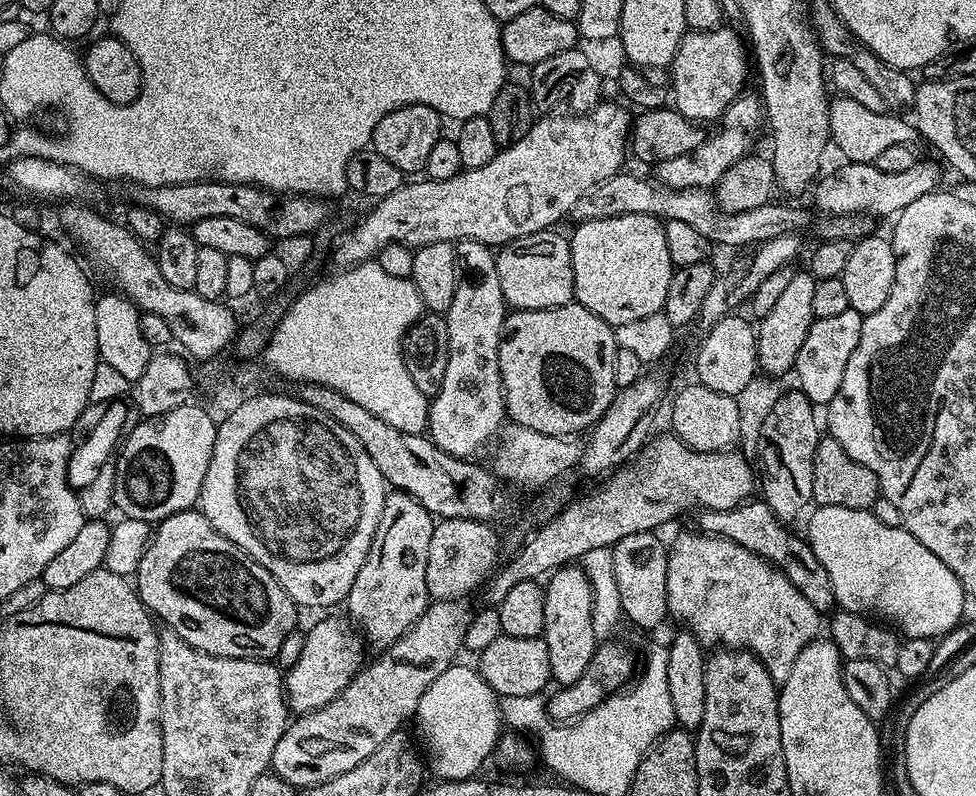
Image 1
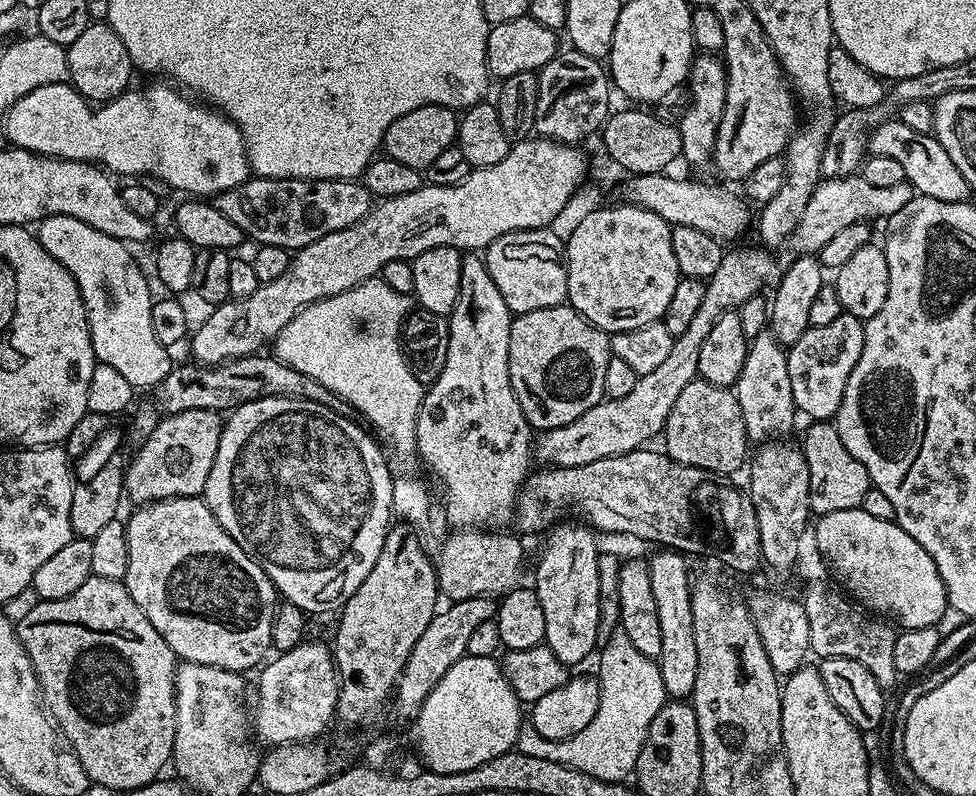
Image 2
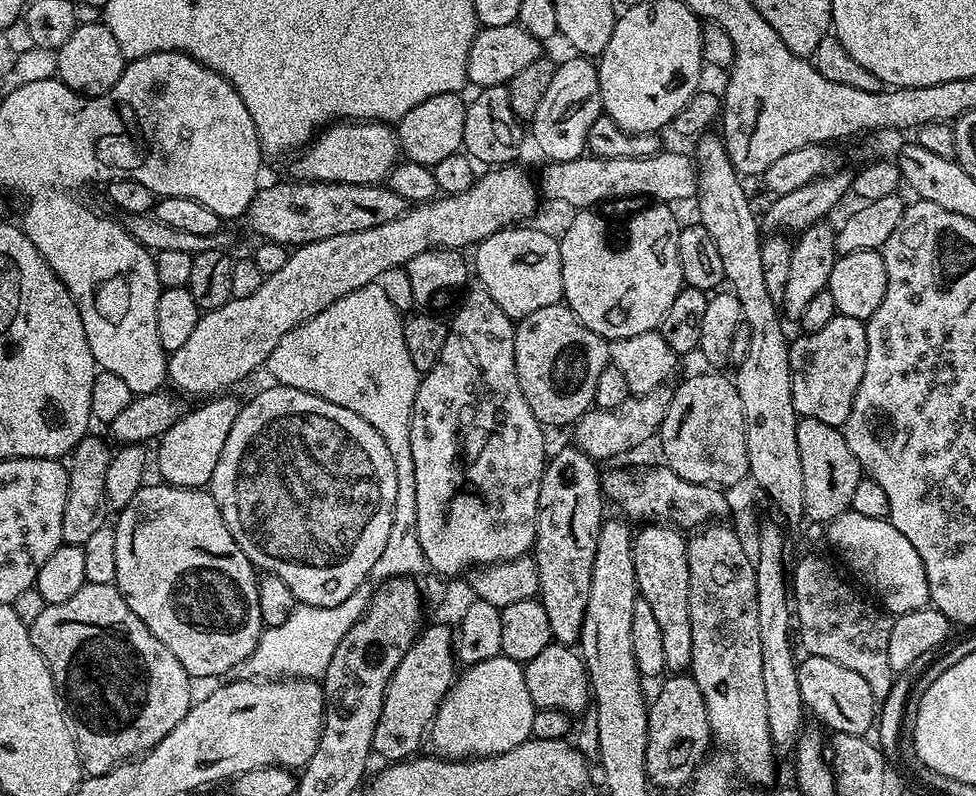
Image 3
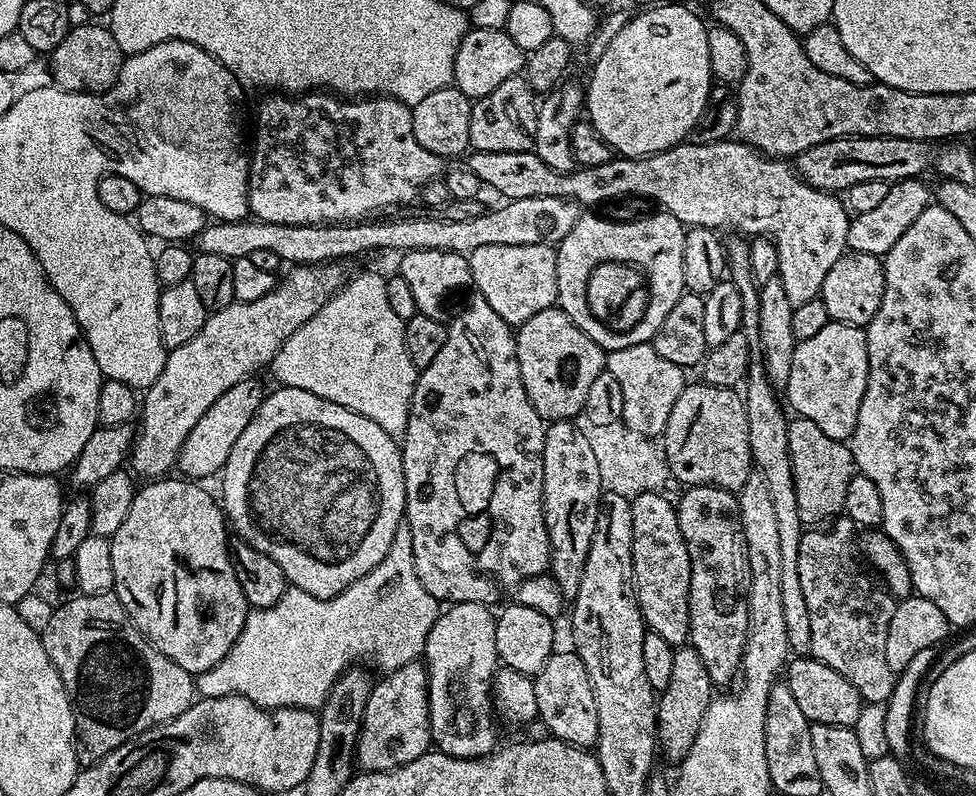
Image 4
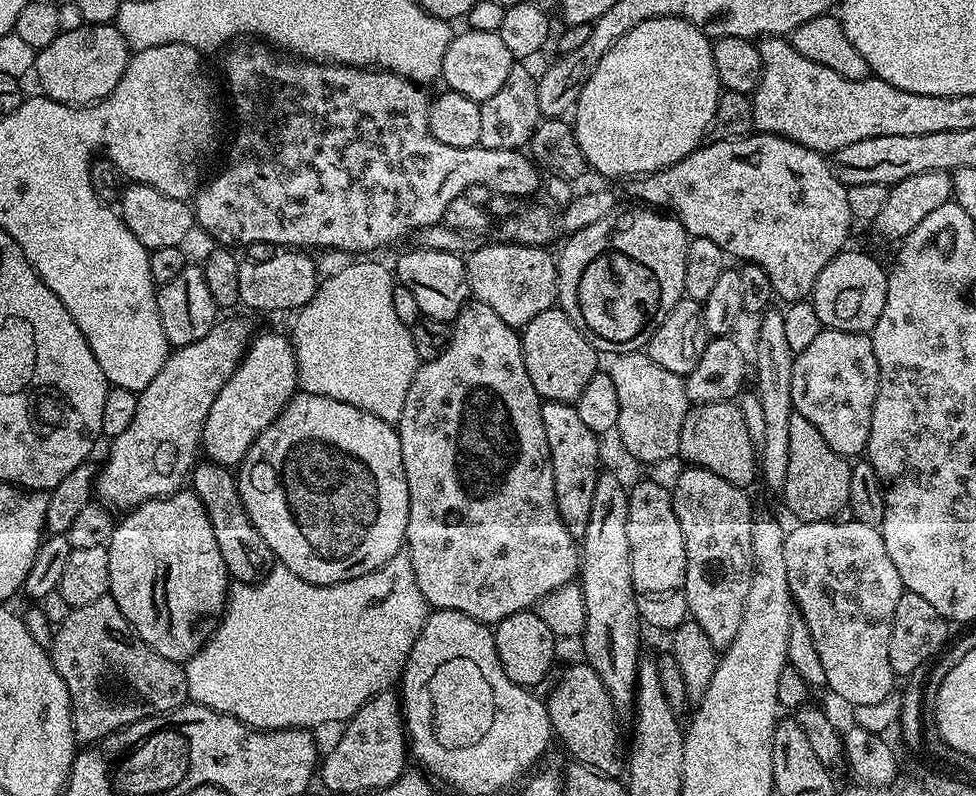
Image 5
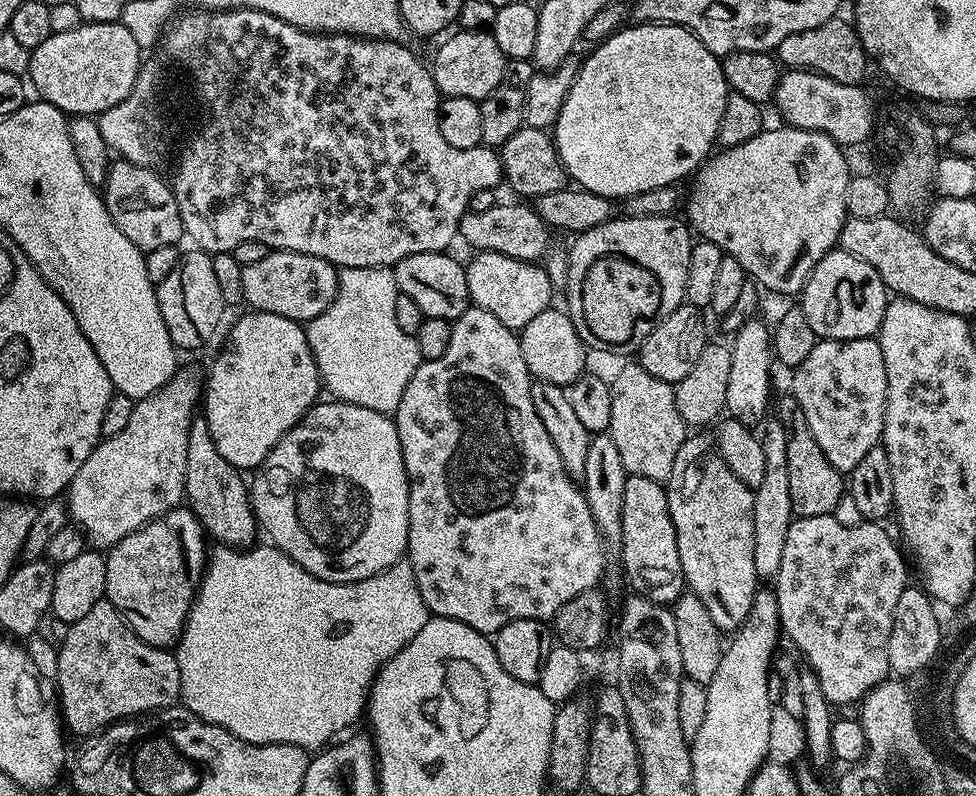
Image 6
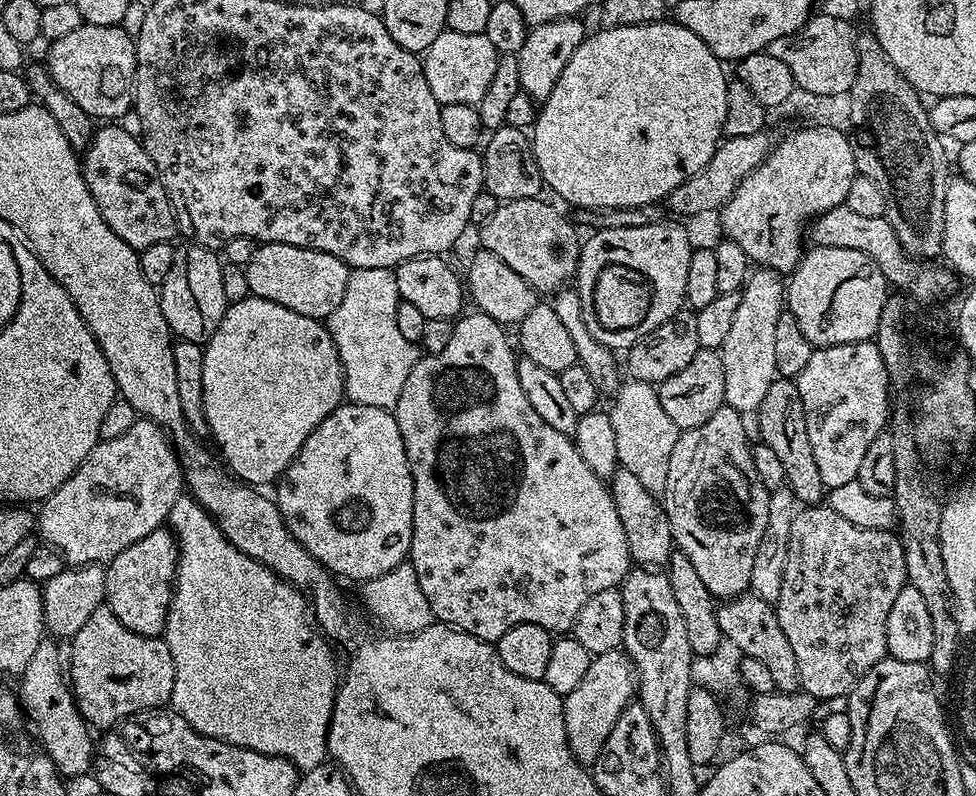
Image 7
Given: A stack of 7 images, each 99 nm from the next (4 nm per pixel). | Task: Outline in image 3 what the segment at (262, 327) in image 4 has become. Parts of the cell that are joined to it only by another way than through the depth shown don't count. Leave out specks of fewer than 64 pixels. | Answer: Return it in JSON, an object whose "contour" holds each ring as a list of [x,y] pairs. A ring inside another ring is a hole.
{"contour":[[[496,166],[481,175],[470,186],[470,190],[462,190],[451,194],[437,195],[435,200],[427,200],[424,204],[414,204],[408,211],[395,216],[390,222],[382,222],[382,226],[374,226],[370,230],[358,230],[354,234],[338,234],[334,238],[322,238],[309,244],[293,247],[288,253],[286,263],[274,274],[265,276],[262,286],[250,294],[250,298],[228,300],[213,312],[204,312],[197,325],[190,333],[190,338],[168,356],[168,380],[177,393],[189,392],[192,396],[208,398],[213,394],[223,393],[231,384],[244,380],[255,368],[263,369],[270,358],[270,350],[278,346],[278,342],[290,330],[294,330],[302,322],[314,318],[314,314],[322,314],[326,306],[338,302],[338,298],[346,298],[354,290],[367,284],[375,284],[382,270],[403,268],[414,258],[414,254],[422,254],[422,250],[435,248],[455,248],[468,250],[490,238],[490,234],[501,232],[503,228],[519,225],[527,216],[536,212],[536,196],[538,184],[517,166]]]}

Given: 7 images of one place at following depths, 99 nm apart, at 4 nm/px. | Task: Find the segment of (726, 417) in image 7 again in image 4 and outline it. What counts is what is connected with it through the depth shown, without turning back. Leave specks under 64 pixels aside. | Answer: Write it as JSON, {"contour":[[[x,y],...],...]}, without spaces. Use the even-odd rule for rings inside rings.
{"contour":[[[705,484],[689,487],[676,504],[680,516],[682,538],[690,550],[690,647],[695,650],[713,685],[731,685],[741,675],[744,663],[744,644],[748,641],[748,547],[740,521],[737,493]]]}

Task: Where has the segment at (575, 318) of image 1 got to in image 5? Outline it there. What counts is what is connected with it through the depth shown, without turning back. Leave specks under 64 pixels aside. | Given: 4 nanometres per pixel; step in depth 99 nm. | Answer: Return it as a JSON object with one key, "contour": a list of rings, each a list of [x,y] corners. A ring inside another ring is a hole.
{"contour":[[[558,306],[542,310],[538,318],[530,318],[530,322],[522,329],[522,343],[526,374],[530,374],[530,382],[534,382],[534,390],[541,401],[576,401],[582,390],[586,390],[586,382],[590,382],[590,378],[598,371],[596,349]]]}

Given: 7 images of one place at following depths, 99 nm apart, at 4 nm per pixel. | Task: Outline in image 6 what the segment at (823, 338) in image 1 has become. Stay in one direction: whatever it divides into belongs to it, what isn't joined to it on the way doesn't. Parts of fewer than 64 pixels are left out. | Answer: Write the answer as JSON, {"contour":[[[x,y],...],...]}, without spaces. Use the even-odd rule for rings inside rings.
{"contour":[[[855,336],[853,340],[817,339],[814,350],[810,350],[802,363],[791,373],[790,394],[806,418],[814,442],[826,454],[827,460],[842,474],[851,470],[862,460],[863,455],[880,444],[886,406],[886,361],[882,358],[879,339],[871,336]]]}

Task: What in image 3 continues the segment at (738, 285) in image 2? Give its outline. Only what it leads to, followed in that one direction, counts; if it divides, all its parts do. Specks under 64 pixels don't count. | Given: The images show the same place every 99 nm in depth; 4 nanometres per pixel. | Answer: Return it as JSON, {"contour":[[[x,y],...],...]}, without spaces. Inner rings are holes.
{"contour":[[[661,386],[644,396],[629,395],[628,400],[614,410],[596,408],[585,412],[574,425],[575,447],[581,448],[592,460],[603,462],[612,460],[615,456],[623,457],[631,448],[647,445],[651,441],[648,439],[651,436],[653,439],[659,433],[660,423],[666,414],[671,397],[672,388]]]}

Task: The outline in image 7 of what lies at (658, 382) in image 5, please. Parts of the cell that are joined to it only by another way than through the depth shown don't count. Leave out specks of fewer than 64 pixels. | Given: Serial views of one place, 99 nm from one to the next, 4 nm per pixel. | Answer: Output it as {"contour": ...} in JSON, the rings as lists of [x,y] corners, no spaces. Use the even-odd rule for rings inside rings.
{"contour":[[[625,379],[614,393],[612,408],[608,412],[614,422],[614,439],[618,445],[619,465],[641,479],[642,486],[657,494],[663,493],[669,473],[670,456],[674,442],[678,442],[681,428],[662,410],[657,385],[641,380]]]}

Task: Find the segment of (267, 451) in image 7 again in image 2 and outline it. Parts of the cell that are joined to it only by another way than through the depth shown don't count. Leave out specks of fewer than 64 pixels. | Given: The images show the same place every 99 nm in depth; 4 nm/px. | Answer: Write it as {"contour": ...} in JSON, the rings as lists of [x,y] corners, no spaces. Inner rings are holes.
{"contour":[[[186,410],[173,416],[165,415],[158,422],[154,434],[150,434],[150,438],[146,438],[146,442],[135,449],[136,457],[130,462],[129,460],[127,461],[124,470],[124,492],[127,499],[132,499],[133,505],[139,506],[141,504],[153,504],[155,500],[169,500],[175,496],[200,496],[206,486],[206,478],[210,478],[210,466],[214,466],[214,454],[218,454],[218,442],[222,438],[223,429],[224,420],[221,413],[211,412],[210,410]]]}

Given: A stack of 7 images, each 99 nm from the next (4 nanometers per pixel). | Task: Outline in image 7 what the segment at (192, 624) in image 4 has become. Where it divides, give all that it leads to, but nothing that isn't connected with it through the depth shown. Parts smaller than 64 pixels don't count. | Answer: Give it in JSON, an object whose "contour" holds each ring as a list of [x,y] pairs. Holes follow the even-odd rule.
{"contour":[[[167,527],[155,528],[146,538],[126,546],[122,554],[109,560],[106,574],[106,607],[114,610],[118,622],[143,636],[160,636],[166,626],[168,606],[176,579],[176,537]]]}

